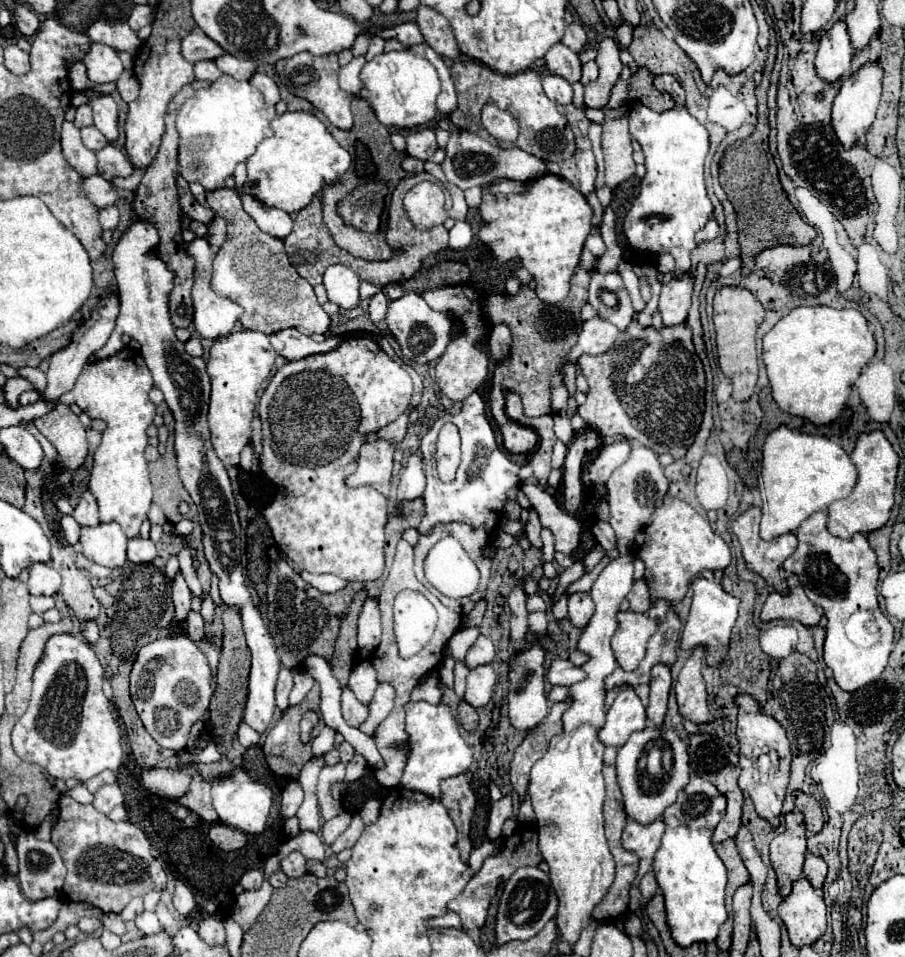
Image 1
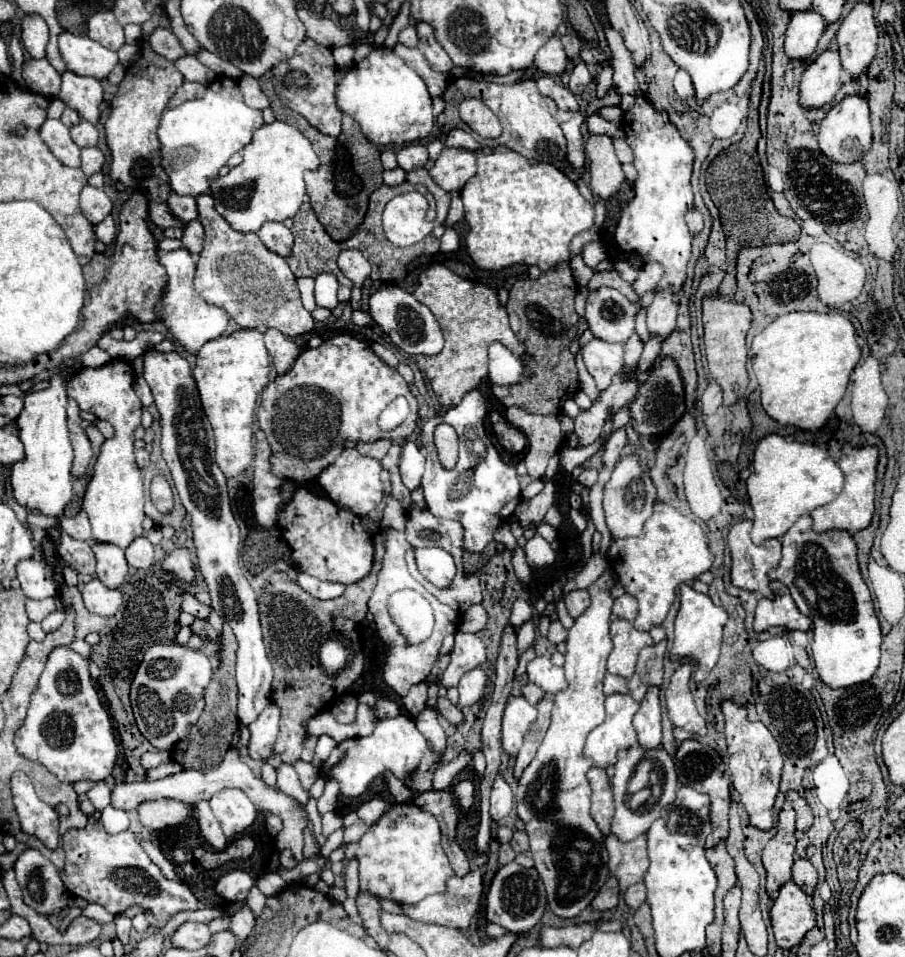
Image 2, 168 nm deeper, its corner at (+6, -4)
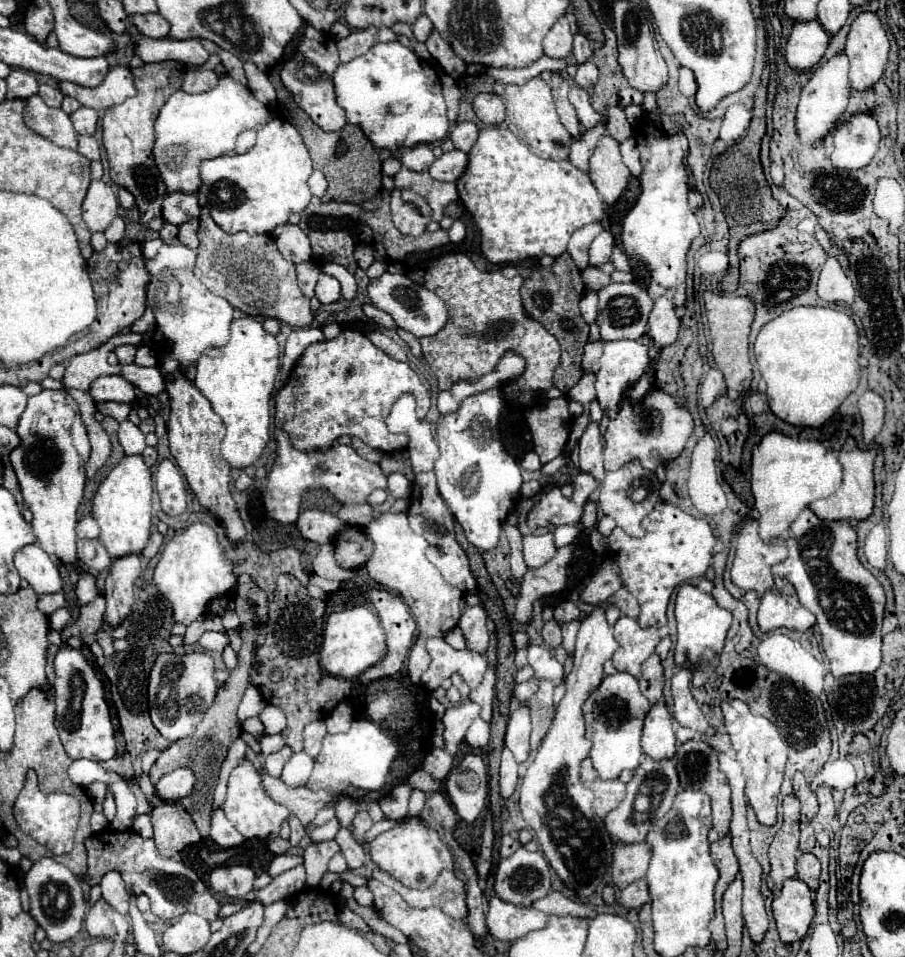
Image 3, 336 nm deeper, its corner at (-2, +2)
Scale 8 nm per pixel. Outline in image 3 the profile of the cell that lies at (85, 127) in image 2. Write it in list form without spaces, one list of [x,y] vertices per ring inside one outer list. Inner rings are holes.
[[[81,106],[71,114],[71,122],[79,134],[93,134],[97,130],[97,112],[93,108]]]

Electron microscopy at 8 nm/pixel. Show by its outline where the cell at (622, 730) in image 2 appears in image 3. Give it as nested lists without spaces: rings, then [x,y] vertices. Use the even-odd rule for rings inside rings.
[[[629,672],[607,674],[597,690],[583,702],[583,718],[587,736],[593,742],[589,758],[601,780],[617,780],[623,770],[637,770],[641,764],[641,730],[647,712],[651,710],[649,700],[641,694],[635,676]]]

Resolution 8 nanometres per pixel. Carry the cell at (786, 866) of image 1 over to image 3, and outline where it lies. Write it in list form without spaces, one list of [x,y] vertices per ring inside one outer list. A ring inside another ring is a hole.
[[[795,796],[783,798],[783,826],[775,834],[769,860],[771,872],[767,876],[767,886],[771,892],[781,890],[781,882],[795,876],[795,852],[799,844],[799,802]]]

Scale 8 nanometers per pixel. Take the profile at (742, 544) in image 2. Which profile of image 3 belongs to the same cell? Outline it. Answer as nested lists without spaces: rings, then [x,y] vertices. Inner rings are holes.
[[[749,520],[737,534],[737,550],[731,568],[731,580],[743,590],[755,590],[759,594],[773,590],[771,566],[787,558],[787,546],[783,538],[775,538],[765,544],[757,532],[757,520]]]

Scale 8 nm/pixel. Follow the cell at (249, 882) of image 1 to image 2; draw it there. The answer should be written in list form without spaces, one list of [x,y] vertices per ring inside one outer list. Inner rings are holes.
[[[235,870],[235,872],[225,874],[225,876],[217,882],[215,890],[217,890],[217,894],[221,894],[225,900],[243,902],[243,900],[247,900],[247,894],[249,894],[251,886],[253,886],[253,878],[251,878],[247,872],[243,872],[243,870]]]

